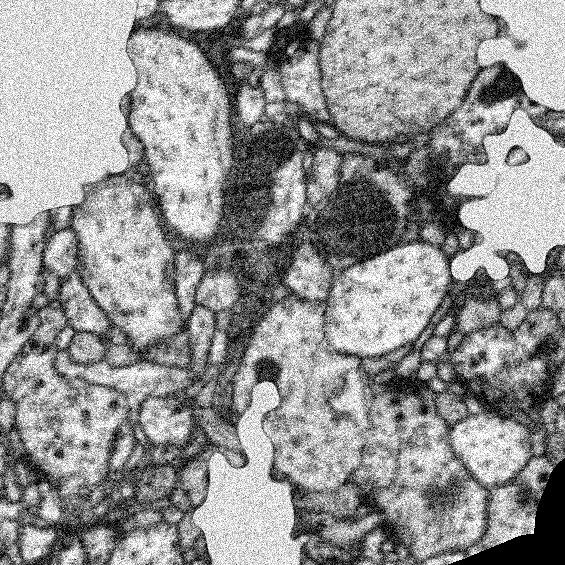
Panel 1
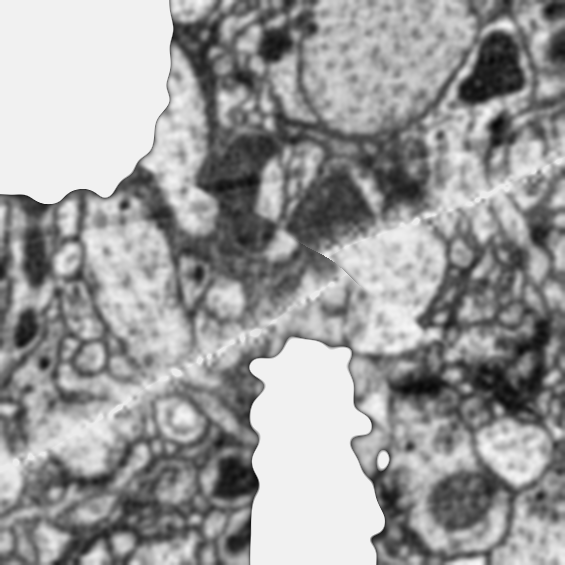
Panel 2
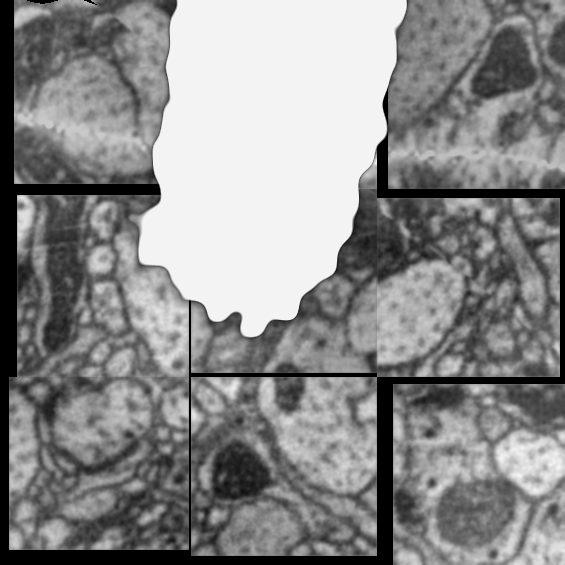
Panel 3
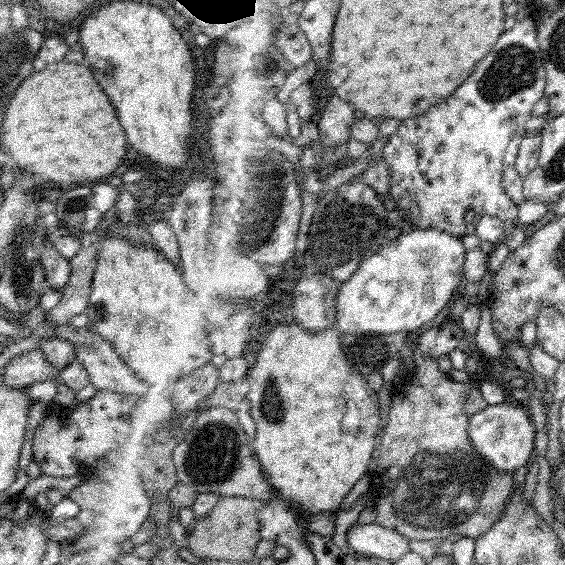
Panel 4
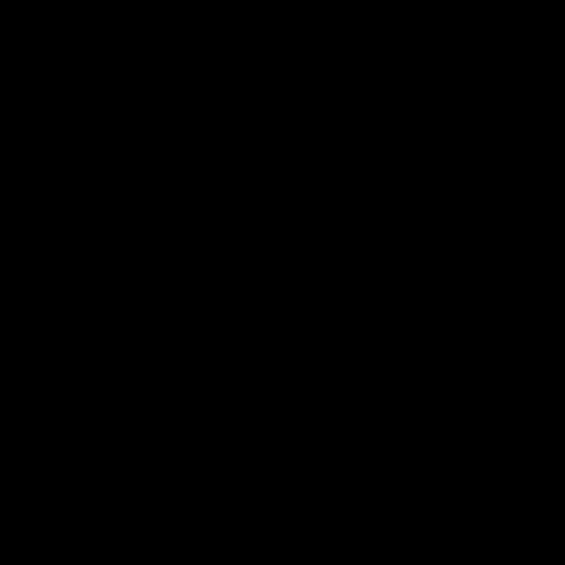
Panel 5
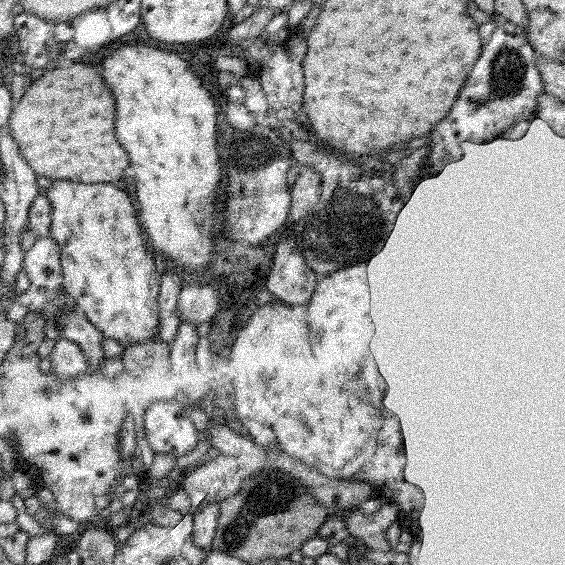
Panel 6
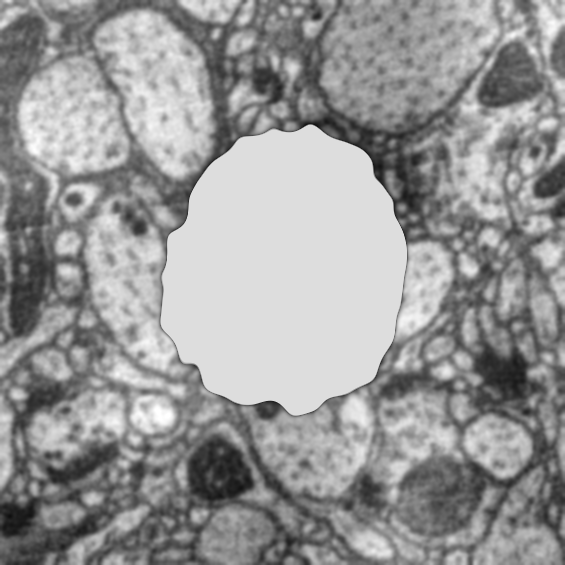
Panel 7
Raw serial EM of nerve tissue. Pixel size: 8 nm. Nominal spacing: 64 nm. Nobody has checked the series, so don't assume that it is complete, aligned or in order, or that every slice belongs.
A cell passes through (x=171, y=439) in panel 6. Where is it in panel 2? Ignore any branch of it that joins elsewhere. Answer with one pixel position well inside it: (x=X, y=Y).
(x=178, y=420)

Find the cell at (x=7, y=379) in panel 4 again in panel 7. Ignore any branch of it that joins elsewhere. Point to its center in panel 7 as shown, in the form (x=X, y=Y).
(x=52, y=363)

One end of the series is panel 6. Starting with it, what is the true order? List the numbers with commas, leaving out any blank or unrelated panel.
6, 1, 2, 3, 7, 4

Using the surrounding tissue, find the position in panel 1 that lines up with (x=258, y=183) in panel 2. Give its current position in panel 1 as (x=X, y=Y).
(x=278, y=186)

